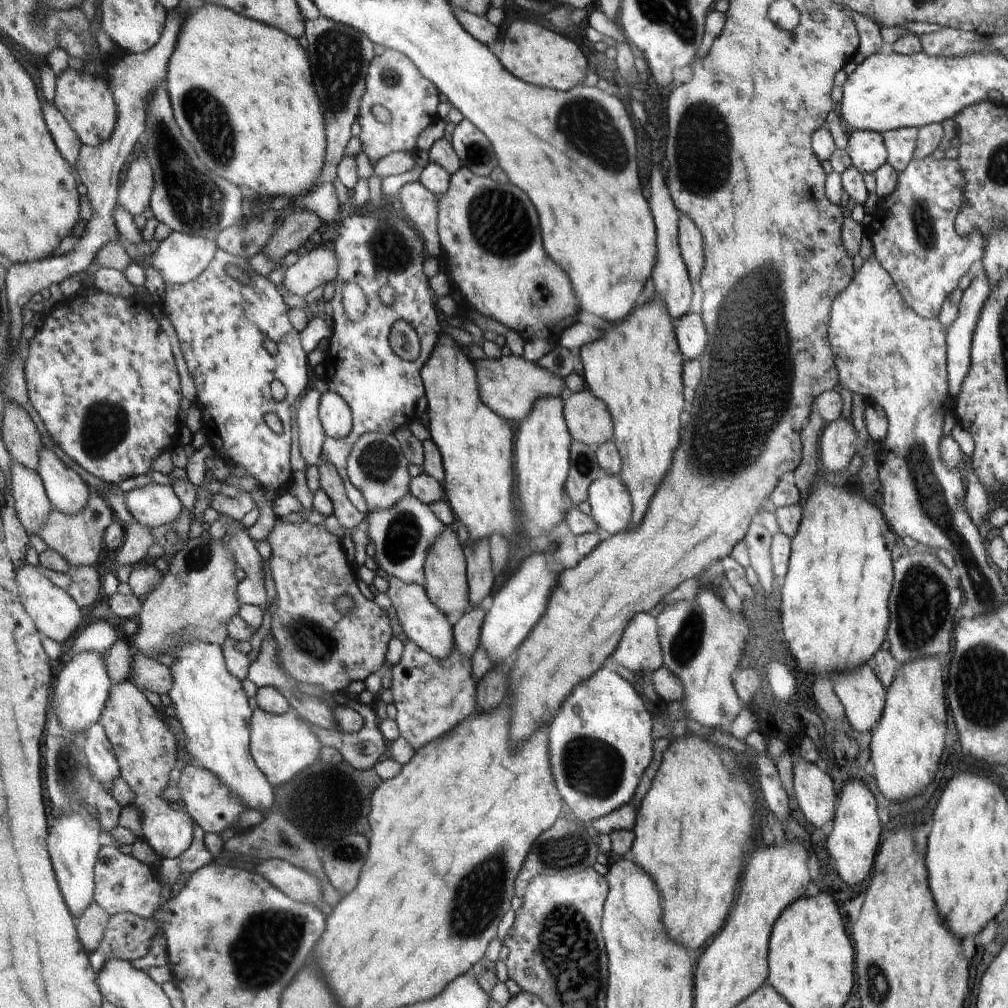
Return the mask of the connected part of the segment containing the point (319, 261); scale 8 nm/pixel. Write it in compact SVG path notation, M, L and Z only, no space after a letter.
M324 245L316 246L312 251L303 256L292 266L286 266L284 270L283 284L298 296L306 296L322 282L330 282L339 274L340 258L334 256L334 252Z

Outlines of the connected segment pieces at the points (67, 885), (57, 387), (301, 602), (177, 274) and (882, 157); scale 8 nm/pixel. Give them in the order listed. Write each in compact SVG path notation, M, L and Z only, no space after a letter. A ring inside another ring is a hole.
M83 810L62 816L52 830L50 846L52 858L58 864L56 872L62 878L64 898L68 898L68 906L72 906L72 912L78 919L88 912L88 908L95 901L96 866L100 860L100 851L106 842L104 837L102 830Z
M98 288L83 289L75 297L66 299L60 305L61 307L56 308L49 314L43 327L37 331L35 337L30 341L30 356L28 356L26 370L32 404L42 415L51 436L58 446L100 480L120 486L130 478L147 475L148 472L152 472L152 469L154 469L156 458L162 452L172 449L185 436L184 425L180 419L182 400L184 400L182 378L180 378L180 372L178 372L176 354L174 354L174 348L172 348L170 334L156 320L158 314L139 298L124 298L124 296L116 296L116 294L110 294Z
M280 517L270 530L267 540L272 548L268 562L278 600L278 604L272 610L270 635L278 644L280 664L296 681L316 684L336 693L347 688L351 682L366 680L372 672L381 672L387 664L386 646L392 638L390 622L384 616L382 608L360 594L356 574L352 572L352 566L346 560L340 540L328 534L324 524L315 525L308 520L290 524ZM340 593L348 594L354 600L354 608L348 616L342 616L334 606L334 598L338 598Z
M174 231L146 264L158 268L168 284L188 284L212 266L219 249L215 240Z
M855 130L848 138L845 149L850 156L852 166L861 173L872 173L878 166L886 163L887 147L884 146L882 133L865 130Z

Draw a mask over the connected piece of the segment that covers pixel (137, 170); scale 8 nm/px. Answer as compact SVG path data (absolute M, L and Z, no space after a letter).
M144 149L125 173L119 192L119 206L123 206L133 216L140 216L151 204L155 188L156 172Z

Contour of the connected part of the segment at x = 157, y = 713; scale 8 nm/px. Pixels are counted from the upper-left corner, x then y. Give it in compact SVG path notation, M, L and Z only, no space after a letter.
M128 678L127 681L116 683L113 686L112 696L102 714L101 723L106 728L110 742L114 746L114 752L118 756L118 762L122 766L122 778L130 785L134 794L131 804L136 804L142 810L143 837L152 844L156 854L165 860L180 858L184 852L188 852L192 848L194 838L196 838L197 822L191 814L184 812L184 808L174 810L170 806L170 801L165 800L162 795L164 790L168 789L170 776L178 764L178 740L176 740L176 734L172 728L164 722L161 711L162 709L154 706L144 691Z

